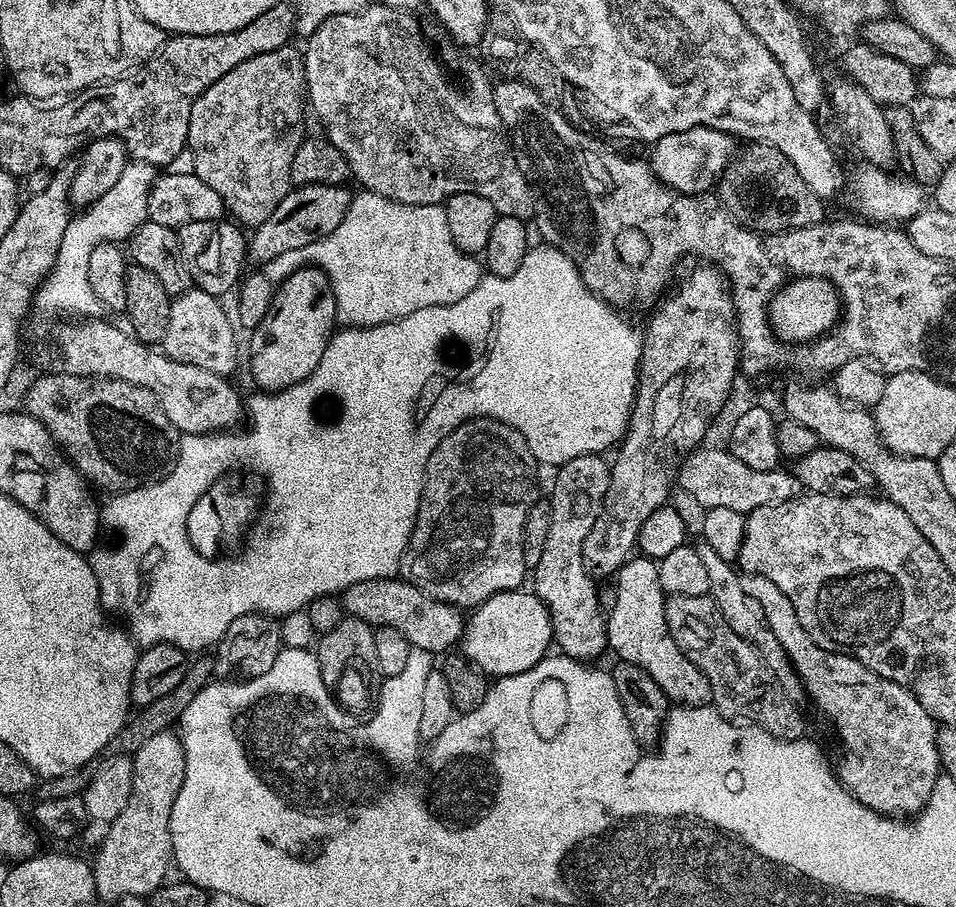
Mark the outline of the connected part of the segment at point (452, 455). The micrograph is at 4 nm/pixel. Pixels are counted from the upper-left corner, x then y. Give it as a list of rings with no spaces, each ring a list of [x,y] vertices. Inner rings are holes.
[[[479,416],[462,422],[454,431],[446,434],[446,438],[442,438],[442,442],[438,442],[438,450],[434,450],[434,454],[430,454],[430,462],[426,466],[424,489],[420,495],[420,509],[416,515],[416,525],[412,531],[408,549],[404,552],[404,561],[400,563],[403,579],[416,585],[417,588],[421,588],[430,598],[457,605],[464,610],[476,608],[479,604],[487,605],[500,592],[519,589],[523,585],[520,583],[523,582],[524,575],[526,575],[526,580],[530,572],[524,557],[524,527],[526,526],[526,514],[530,514],[530,510],[541,499],[540,471],[542,471],[541,465],[534,458],[530,446],[526,446],[526,438],[522,438],[522,434],[518,434],[518,430],[514,430],[514,426],[506,426],[506,422],[501,420],[495,420],[489,416]]]

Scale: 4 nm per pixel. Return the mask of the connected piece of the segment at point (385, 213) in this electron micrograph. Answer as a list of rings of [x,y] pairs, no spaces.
[[[363,190],[353,195],[350,210],[346,210],[346,218],[338,222],[338,230],[334,237],[336,243],[336,264],[340,268],[364,268],[364,320],[363,327],[378,326],[391,320],[397,320],[403,316],[414,314],[414,310],[426,310],[426,306],[446,306],[458,302],[458,298],[466,298],[474,286],[478,286],[482,275],[482,264],[476,256],[466,254],[454,246],[454,238],[450,238],[450,225],[446,223],[446,214],[443,207],[438,204],[427,204],[426,206],[410,206],[402,202],[394,202],[390,198],[382,198],[382,194],[374,194]]]

